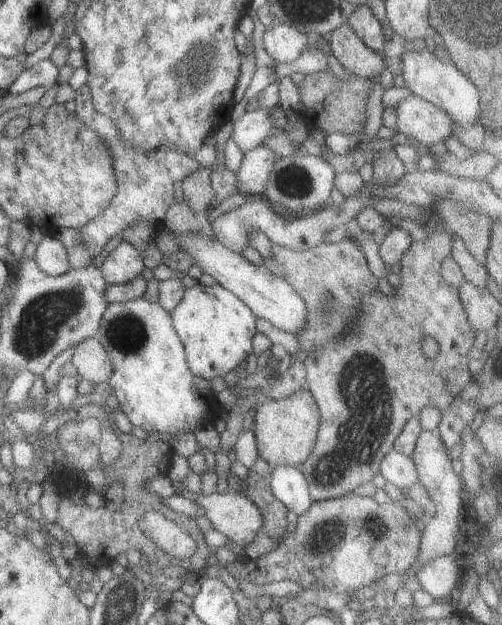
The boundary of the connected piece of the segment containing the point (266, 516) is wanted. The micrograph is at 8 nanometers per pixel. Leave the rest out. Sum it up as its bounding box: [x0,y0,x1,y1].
[239,460,288,559]

